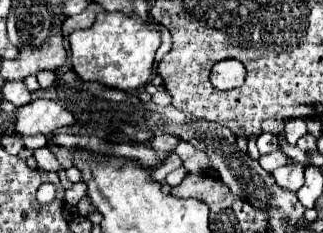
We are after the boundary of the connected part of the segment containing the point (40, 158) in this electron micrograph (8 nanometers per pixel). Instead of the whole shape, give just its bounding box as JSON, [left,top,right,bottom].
[32,147,62,171]

